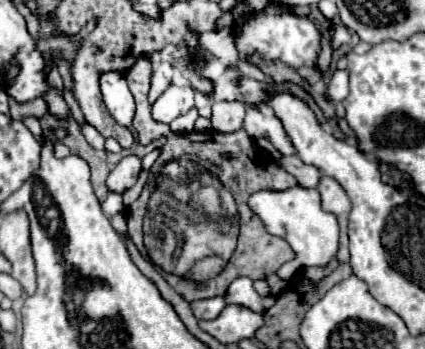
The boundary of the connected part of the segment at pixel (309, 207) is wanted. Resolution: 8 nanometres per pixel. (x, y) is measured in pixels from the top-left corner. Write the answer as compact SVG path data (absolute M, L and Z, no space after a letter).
M293 186L287 190L259 190L251 194L249 198L249 208L253 214L259 216L263 226L267 228L269 234L275 234L283 240L289 242L289 246L295 250L295 260L287 262L277 270L277 276L285 282L295 276L301 266L325 266L335 254L337 254L337 244L339 244L339 224L335 214L325 212L321 208L319 192L317 188L305 188L305 186Z

